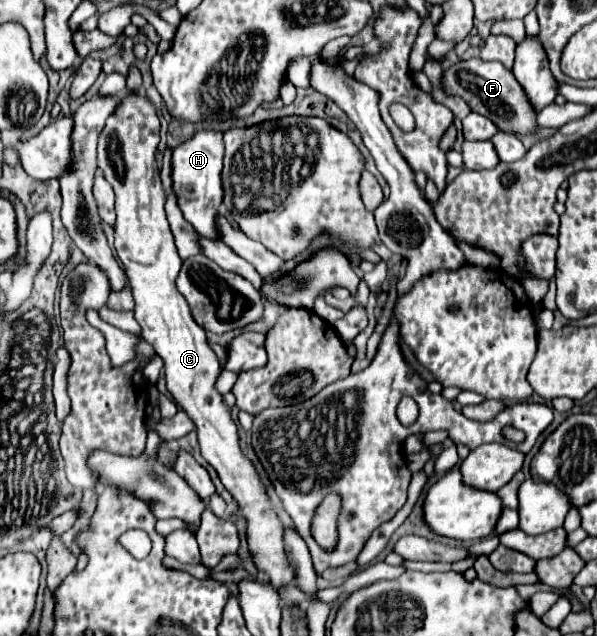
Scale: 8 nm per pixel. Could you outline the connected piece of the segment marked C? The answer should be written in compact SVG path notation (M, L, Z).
M127 94L121 100L119 110L115 110L115 114L107 120L97 148L99 170L115 190L115 250L133 288L135 320L143 330L141 336L165 362L167 390L173 394L177 406L195 422L201 456L217 470L223 486L239 502L241 516L247 518L249 548L259 572L267 574L271 586L293 584L293 568L287 562L283 546L283 524L275 516L251 460L239 448L237 426L229 408L223 406L221 394L213 388L217 374L221 372L219 360L205 340L205 330L195 324L187 300L175 286L181 270L181 258L173 244L173 234L163 210L165 192L161 188L159 168L155 162L157 144L159 118L155 114L155 106L143 94Z

